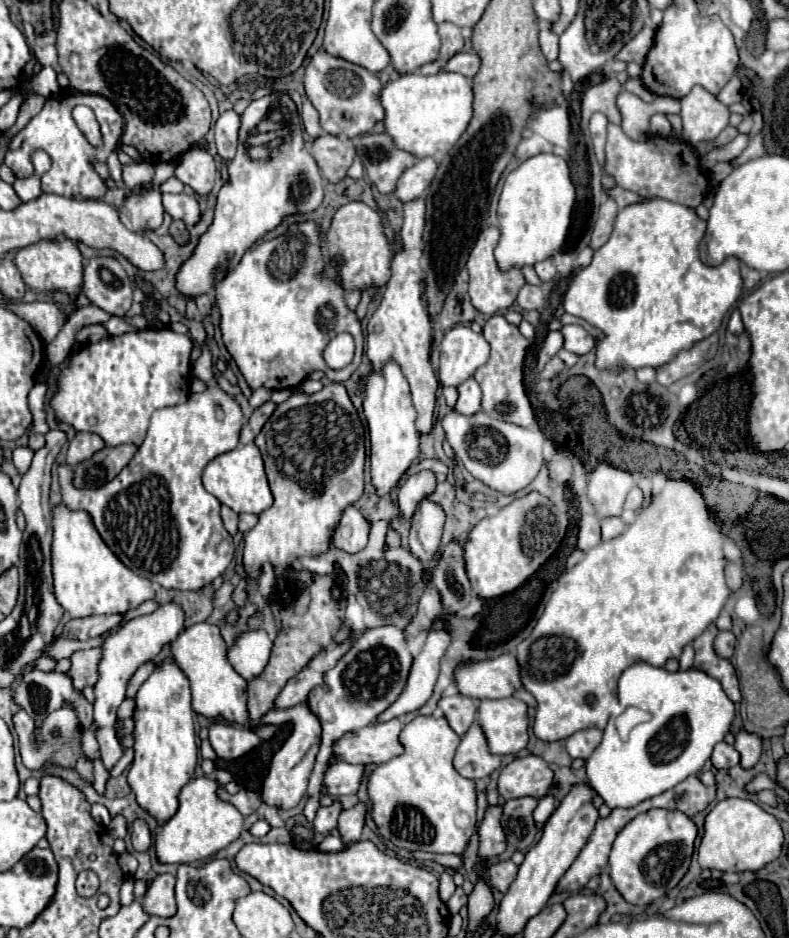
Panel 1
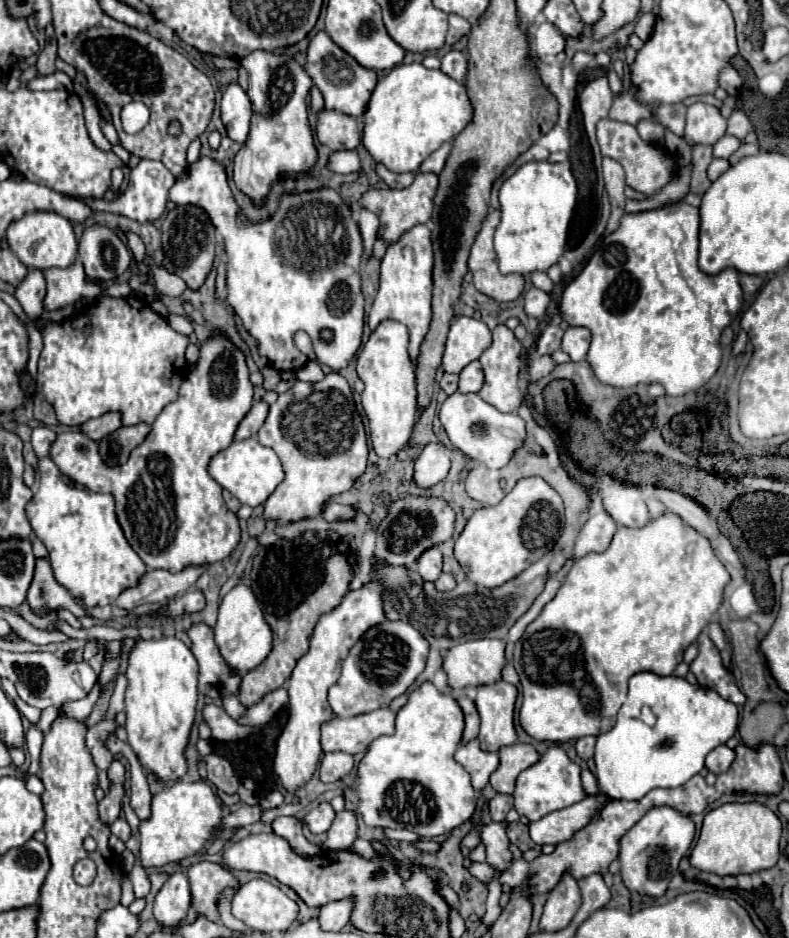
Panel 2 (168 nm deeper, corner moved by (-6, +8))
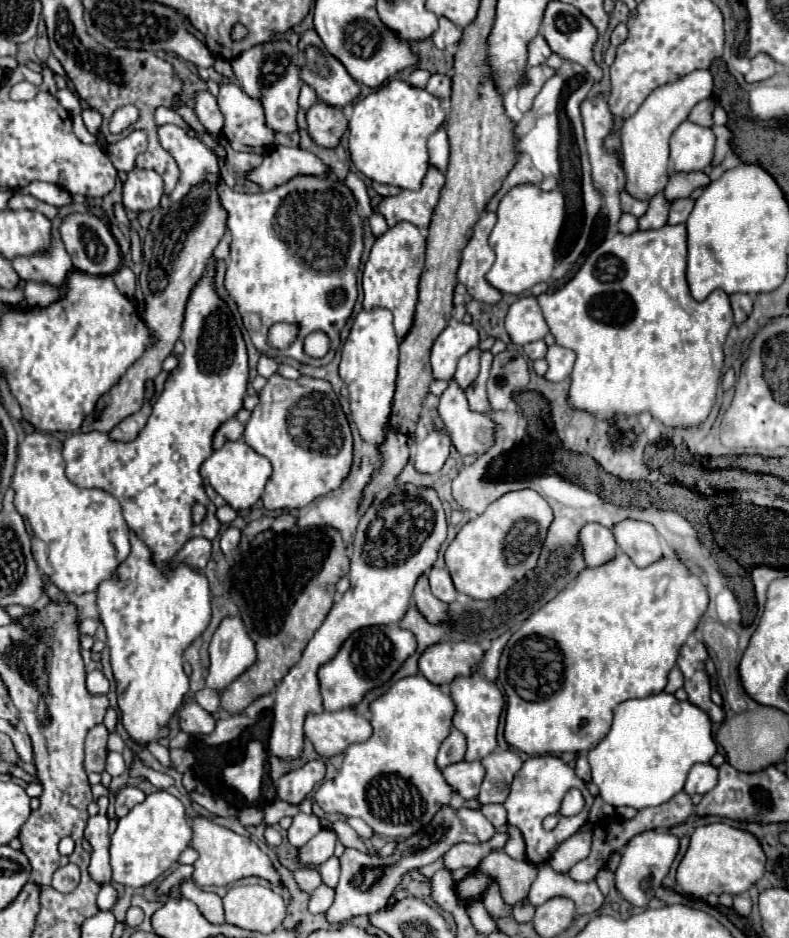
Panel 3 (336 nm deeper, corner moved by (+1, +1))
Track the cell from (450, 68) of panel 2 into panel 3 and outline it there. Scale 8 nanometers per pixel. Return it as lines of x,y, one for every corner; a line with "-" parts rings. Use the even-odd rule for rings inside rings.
433,74
427,82
427,90
439,98
451,96
451,78
445,74

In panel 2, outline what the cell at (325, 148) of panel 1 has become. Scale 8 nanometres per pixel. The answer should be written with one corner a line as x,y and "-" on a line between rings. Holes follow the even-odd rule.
322,109
318,113
316,137
330,151
354,149
362,139
356,117
338,111
328,111
328,109

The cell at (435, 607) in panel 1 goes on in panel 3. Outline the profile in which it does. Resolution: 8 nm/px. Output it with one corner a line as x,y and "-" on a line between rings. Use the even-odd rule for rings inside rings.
431,568
429,572
429,584
431,584
431,592
443,600
443,602
453,602
455,600
455,586
453,586
453,580
449,576
447,570
439,570
439,568

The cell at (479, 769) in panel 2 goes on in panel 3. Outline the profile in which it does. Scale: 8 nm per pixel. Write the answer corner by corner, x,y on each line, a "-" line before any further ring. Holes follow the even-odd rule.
457,762
443,768
443,778
461,798
469,800
479,794
479,786
485,778
485,768
481,762

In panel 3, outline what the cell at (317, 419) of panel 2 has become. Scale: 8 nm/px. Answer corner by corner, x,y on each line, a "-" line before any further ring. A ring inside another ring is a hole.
273,374
267,380
265,388
259,392
259,404
253,408
253,414
251,414
249,422
245,424
243,440
257,454
265,456
273,466
273,474
261,496
263,506
267,510
285,510
285,508
307,506
315,498
337,490
343,484
343,480
349,476
349,470
353,466
351,428
349,428
347,416
339,404
339,398
327,380
315,380
315,378
307,378
307,376
303,376
299,380
287,380
287,378
281,378
279,374

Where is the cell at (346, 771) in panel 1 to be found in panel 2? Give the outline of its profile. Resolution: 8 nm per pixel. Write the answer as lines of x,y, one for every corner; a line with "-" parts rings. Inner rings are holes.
326,753
320,761
320,779
324,783
330,783
330,781
338,781
342,779
346,773
350,773
354,767
354,761
352,761
352,755
348,753

